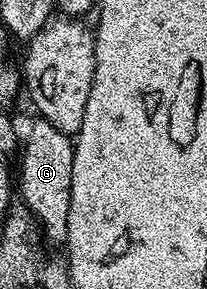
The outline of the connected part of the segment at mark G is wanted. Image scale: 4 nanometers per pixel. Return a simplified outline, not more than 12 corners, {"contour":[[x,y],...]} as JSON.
{"contour":[[36,119],[23,138],[18,197],[63,242],[74,141]]}

